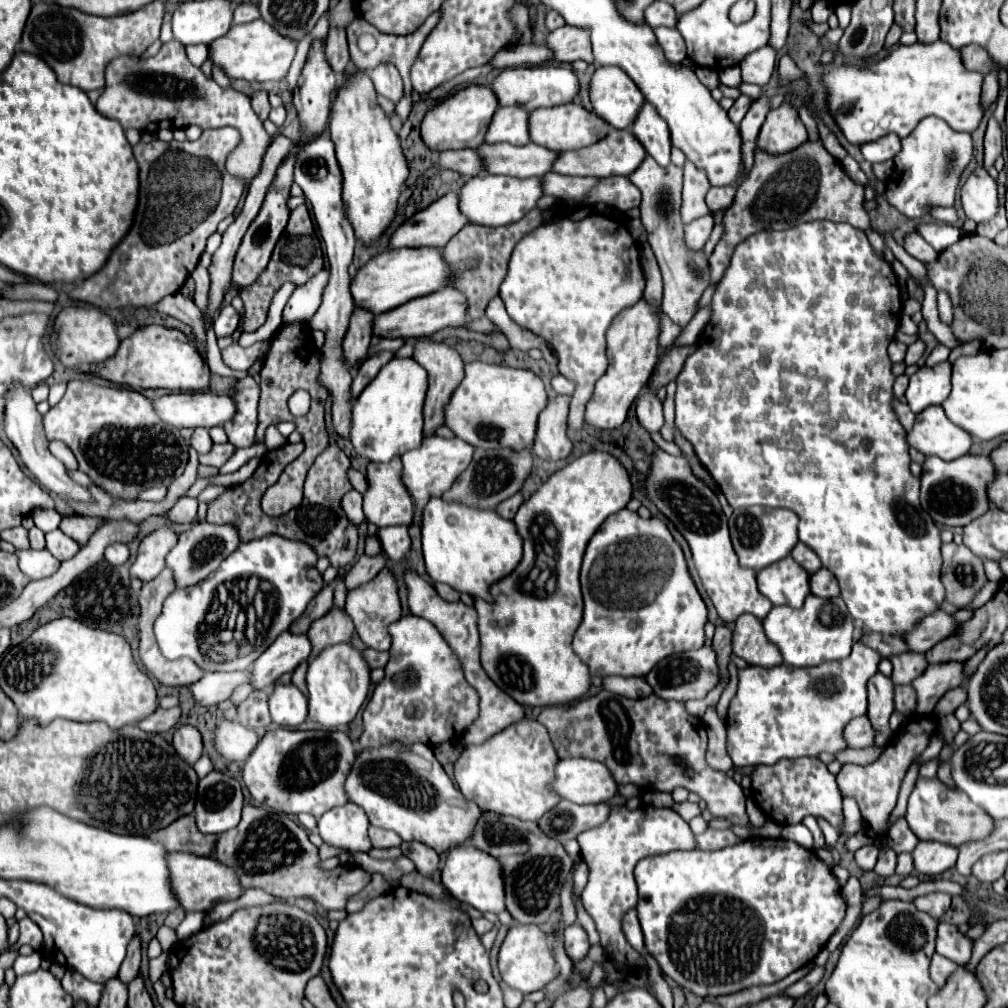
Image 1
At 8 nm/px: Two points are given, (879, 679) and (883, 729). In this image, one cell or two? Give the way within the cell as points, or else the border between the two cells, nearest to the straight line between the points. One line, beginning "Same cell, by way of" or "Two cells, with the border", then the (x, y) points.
Same cell, by way of (882, 701), (874, 718)

